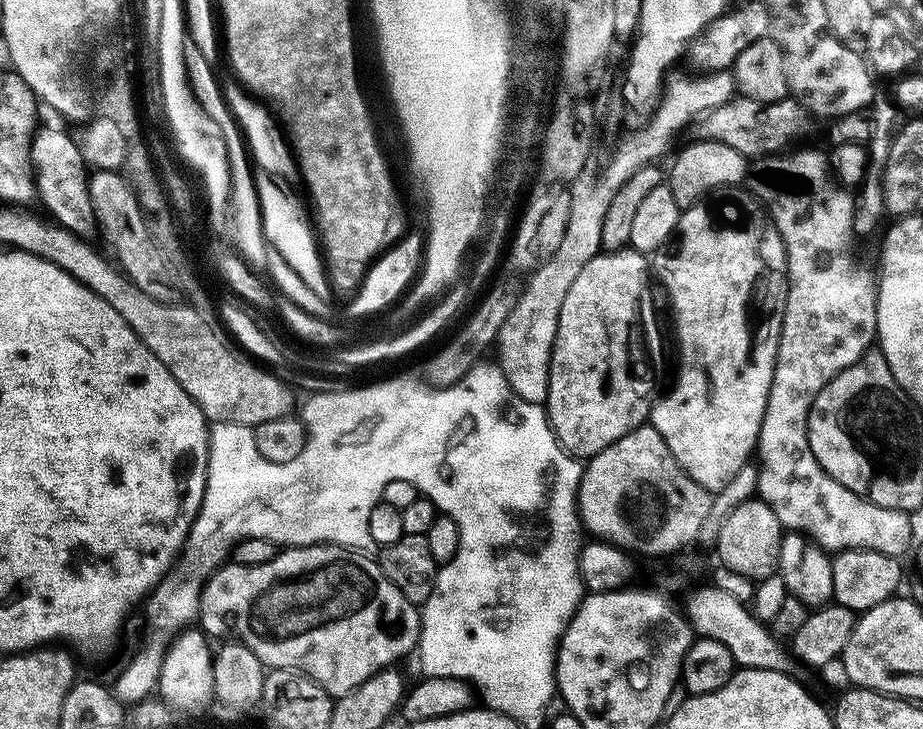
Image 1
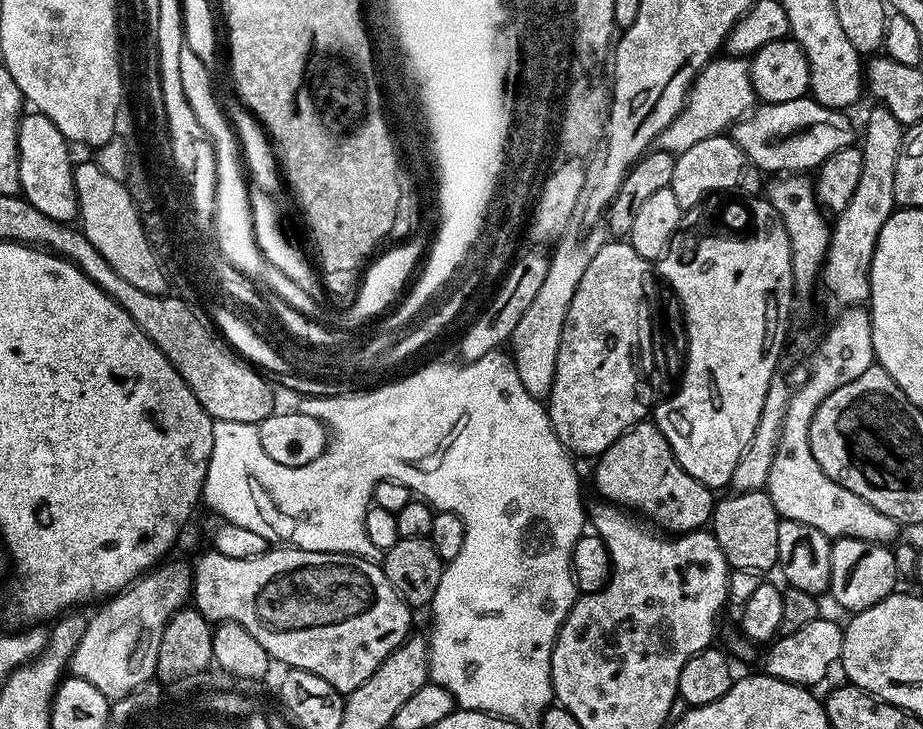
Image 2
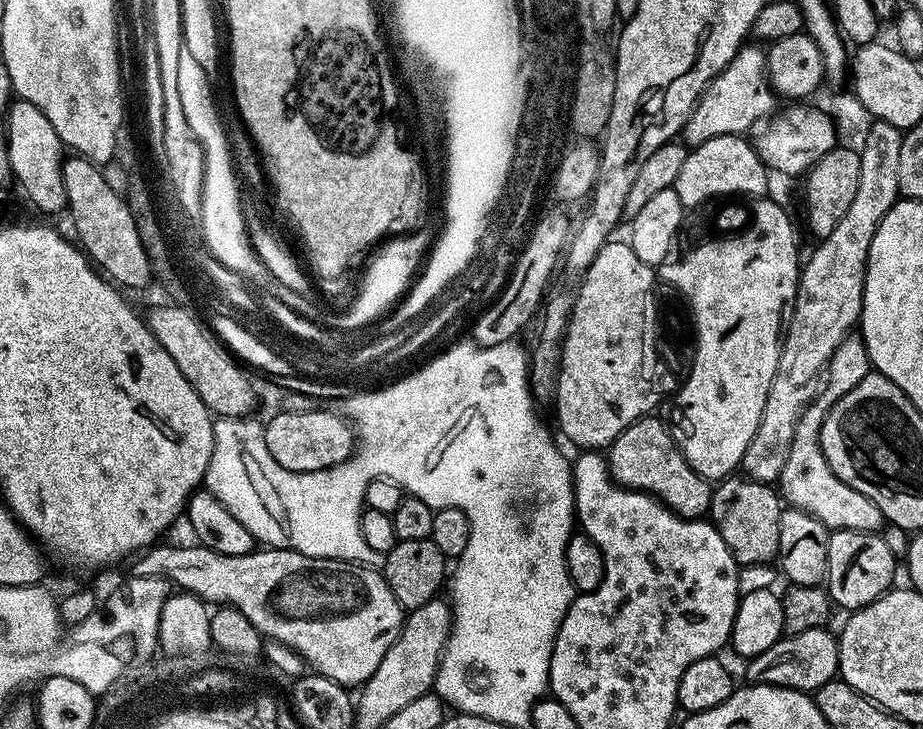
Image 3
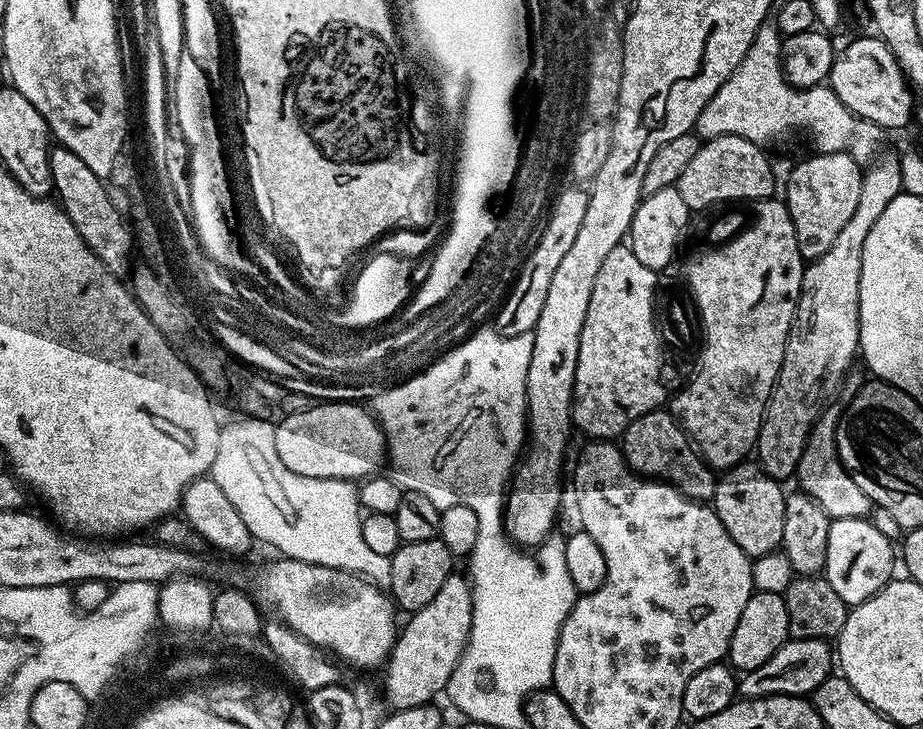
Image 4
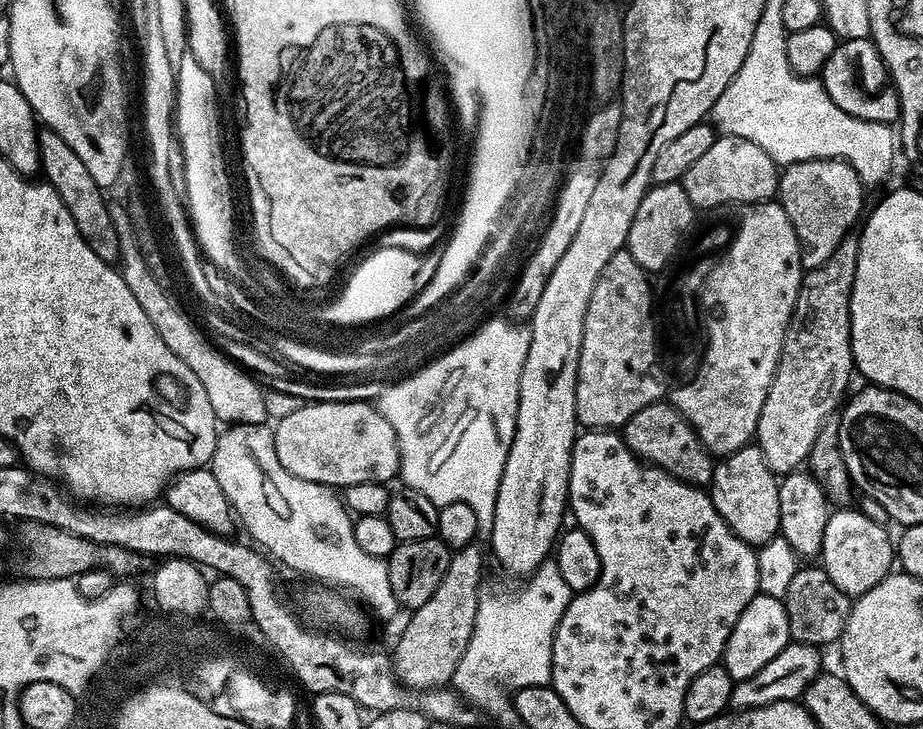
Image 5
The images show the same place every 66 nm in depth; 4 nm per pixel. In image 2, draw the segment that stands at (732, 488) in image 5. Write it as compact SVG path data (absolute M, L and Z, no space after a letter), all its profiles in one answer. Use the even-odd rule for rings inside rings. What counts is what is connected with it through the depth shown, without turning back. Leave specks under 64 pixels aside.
M767 491L737 492L715 501L710 521L712 537L722 546L722 554L732 570L766 574L780 562L778 554L778 526L781 516L776 513L774 502Z

